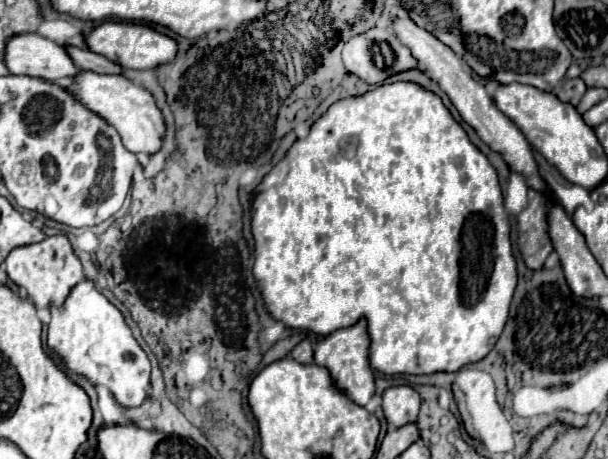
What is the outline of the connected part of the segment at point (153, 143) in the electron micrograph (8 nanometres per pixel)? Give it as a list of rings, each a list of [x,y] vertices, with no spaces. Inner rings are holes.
[[[85,71],[77,75],[67,87],[83,105],[87,105],[91,111],[99,113],[109,125],[113,125],[121,139],[123,145],[133,151],[133,153],[145,153],[145,155],[155,155],[163,147],[163,135],[167,131],[163,111],[157,107],[153,95],[141,87],[129,81],[123,75],[99,75],[93,71]]]

